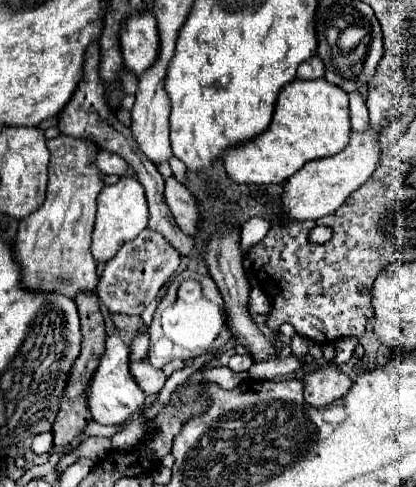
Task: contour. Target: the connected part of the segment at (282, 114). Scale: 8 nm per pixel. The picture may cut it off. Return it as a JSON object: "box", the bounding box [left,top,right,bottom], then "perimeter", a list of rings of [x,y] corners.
{"box":[224,80,350,186],"perimeter":[[[294,80],[280,90],[270,128],[258,138],[228,150],[224,166],[236,184],[272,186],[286,182],[306,162],[326,158],[348,146],[350,118],[348,94],[326,80]]]}

